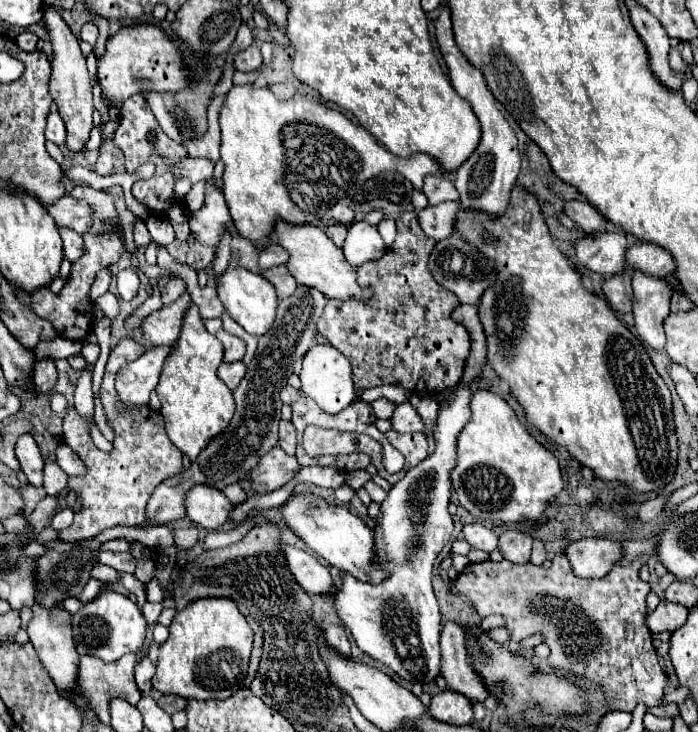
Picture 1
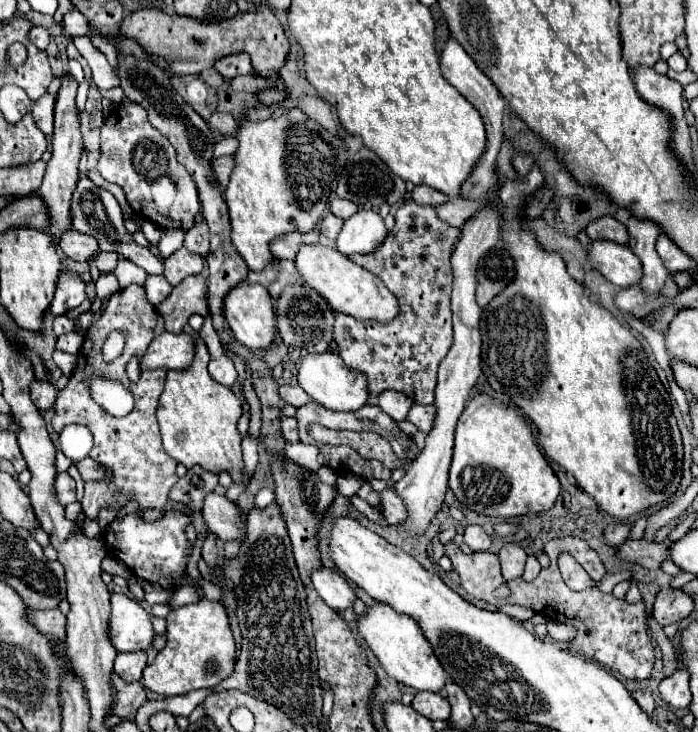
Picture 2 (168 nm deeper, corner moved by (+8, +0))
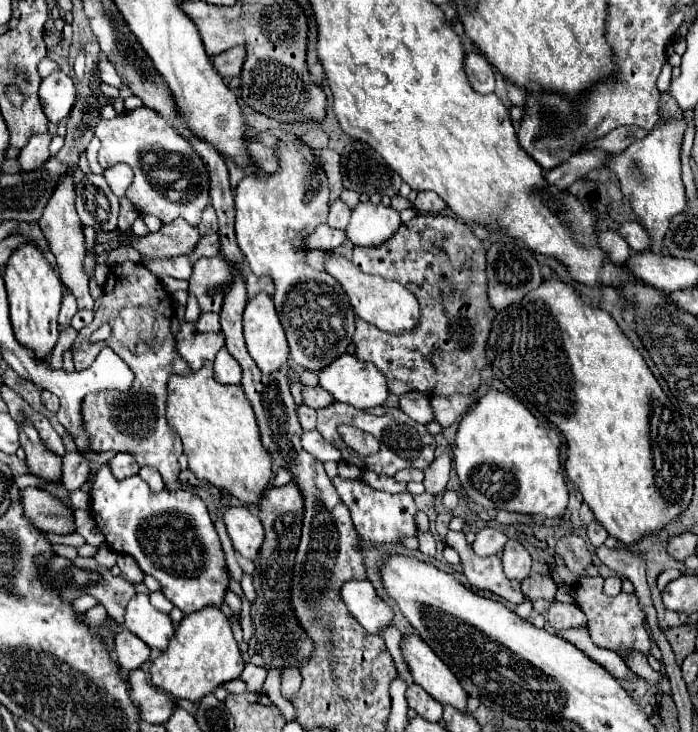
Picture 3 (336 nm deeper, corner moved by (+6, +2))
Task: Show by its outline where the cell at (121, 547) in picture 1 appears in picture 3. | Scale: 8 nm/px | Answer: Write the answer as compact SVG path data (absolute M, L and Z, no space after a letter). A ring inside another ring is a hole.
M117 453L113 459L111 459L111 469L113 469L113 475L117 479L125 479L125 477L131 477L131 475L137 475L139 473L139 465L137 461L133 461L133 457L129 453Z

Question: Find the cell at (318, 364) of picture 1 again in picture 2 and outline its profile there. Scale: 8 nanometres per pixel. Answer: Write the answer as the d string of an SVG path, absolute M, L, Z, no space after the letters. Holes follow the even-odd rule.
M325 351L325 353L307 353L303 359L303 365L299 367L299 375L297 375L299 387L303 387L303 391L307 391L307 395L331 409L331 411L357 411L359 407L363 407L367 403L367 379L363 373L349 369L343 359L337 353Z

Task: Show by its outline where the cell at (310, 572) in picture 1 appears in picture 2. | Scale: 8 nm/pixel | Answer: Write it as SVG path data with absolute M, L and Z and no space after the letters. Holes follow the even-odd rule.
M317 569L311 573L311 585L319 593L319 597L333 607L335 611L339 609L349 609L355 593L345 577L341 577L337 571L331 569Z

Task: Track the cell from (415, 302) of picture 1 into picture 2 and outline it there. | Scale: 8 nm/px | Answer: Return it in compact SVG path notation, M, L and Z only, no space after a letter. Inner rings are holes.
M413 199L405 201L403 207L395 211L395 227L383 241L379 249L375 249L369 255L351 255L349 259L375 277L379 277L387 289L397 297L399 301L399 315L391 323L375 323L371 321L359 321L355 317L335 313L335 327L333 327L333 341L339 347L339 355L345 361L347 367L363 371L367 375L367 387L371 395L379 395L385 389L393 389L399 393L409 395L415 403L431 405L433 403L433 391L437 385L437 369L439 363L445 359L447 351L453 343L453 327L451 327L451 265L449 255L453 251L453 245L459 237L459 229L443 223L433 207L423 207L415 203Z

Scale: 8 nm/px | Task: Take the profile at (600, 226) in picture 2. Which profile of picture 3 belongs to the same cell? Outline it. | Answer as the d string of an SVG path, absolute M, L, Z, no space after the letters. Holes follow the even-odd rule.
M625 223L617 229L625 241L631 245L631 249L635 249L637 253L643 253L643 251L649 251L649 235L645 233L643 225L641 223Z

